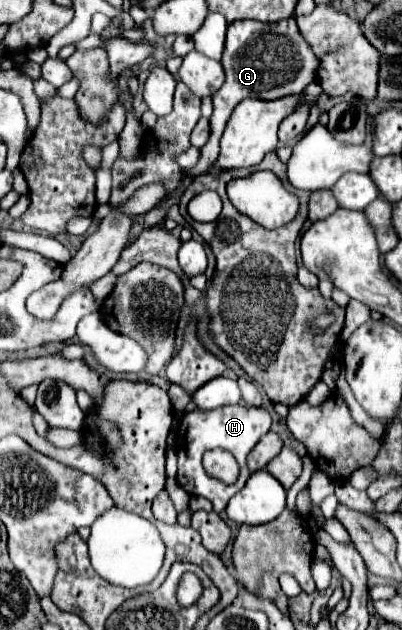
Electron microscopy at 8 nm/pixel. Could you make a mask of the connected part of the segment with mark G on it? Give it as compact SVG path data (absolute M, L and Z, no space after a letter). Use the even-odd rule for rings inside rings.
M286 18L274 24L258 20L238 20L228 26L222 66L226 72L226 82L212 96L214 114L210 118L210 128L212 128L210 142L202 148L202 158L198 166L188 172L188 176L202 174L218 158L220 136L238 102L242 102L244 98L278 100L290 94L300 94L310 82L314 82L314 70L318 70L318 58L314 58L314 52L310 50L300 30L296 28L294 18Z

